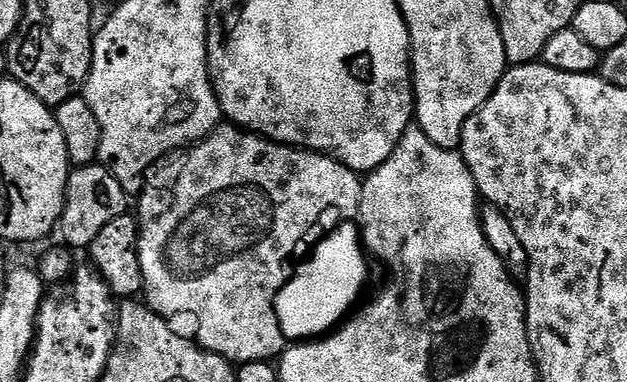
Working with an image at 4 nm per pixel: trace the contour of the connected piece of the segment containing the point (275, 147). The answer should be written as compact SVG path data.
M232 124L218 125L200 142L186 146L183 150L174 150L172 154L165 154L154 166L145 171L143 185L140 187L141 199L137 202L135 217L139 223L137 236L137 251L139 252L139 268L141 269L141 284L143 298L156 314L166 320L174 320L180 314L193 318L197 325L195 341L207 352L218 354L227 359L230 364L242 362L267 362L280 359L287 349L287 339L283 328L277 319L277 294L285 286L287 273L285 264L301 242L308 238L320 240L326 234L337 229L347 216L356 215L361 209L361 188L363 182L356 170L347 168L343 163L329 158L326 154L318 154L316 150L306 150L295 146L285 146L281 142L270 142L260 134L251 134Z

